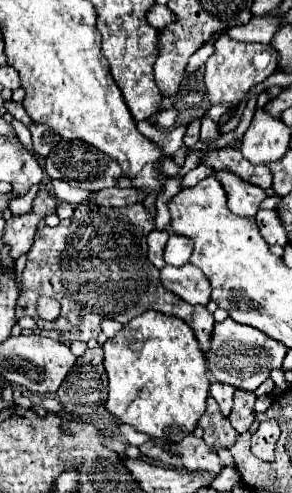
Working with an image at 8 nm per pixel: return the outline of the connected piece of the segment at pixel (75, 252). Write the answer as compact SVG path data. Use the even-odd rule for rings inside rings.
M81 202L73 206L73 216L69 220L61 220L55 228L39 228L35 234L33 250L27 254L27 266L21 274L21 296L17 300L17 318L31 316L37 322L37 328L41 330L61 330L67 342L97 338L101 332L101 320L111 318L121 324L127 324L135 316L155 310L161 314L177 316L185 324L191 326L195 338L207 350L211 346L211 332L213 332L213 314L205 306L191 306L183 302L173 292L165 290L159 280L159 270L149 262L147 258L147 234L155 230L153 216L147 212L143 204L123 206L123 208L101 208L97 204ZM39 296L51 296L61 302L61 316L59 322L43 322L37 316L37 298Z

